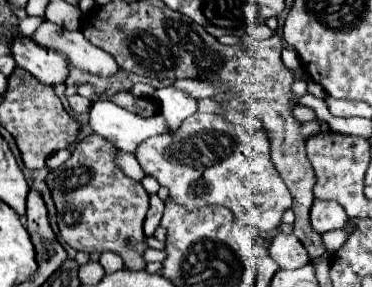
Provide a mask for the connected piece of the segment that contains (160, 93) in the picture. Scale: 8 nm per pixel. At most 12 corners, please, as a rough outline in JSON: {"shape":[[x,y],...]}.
{"shape":[[173,87],[157,89],[167,133],[197,111],[195,99]]}

